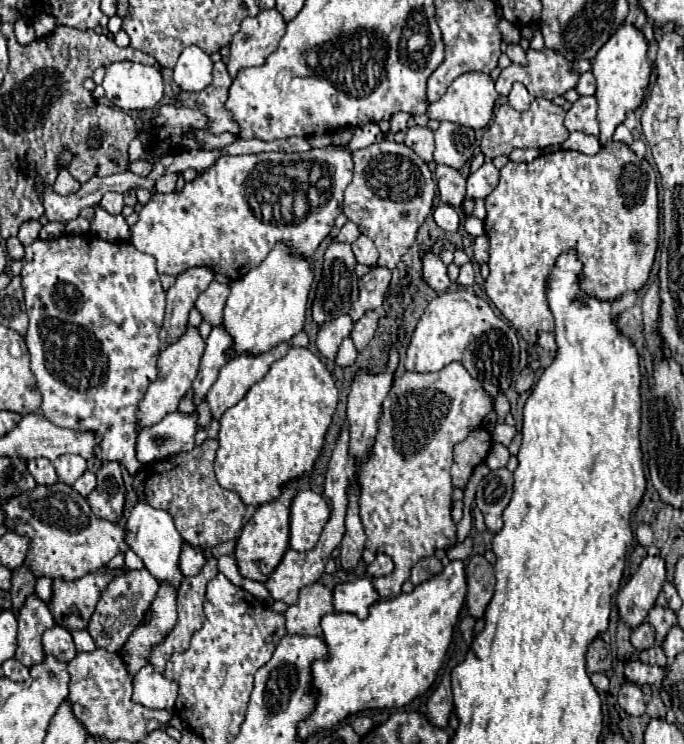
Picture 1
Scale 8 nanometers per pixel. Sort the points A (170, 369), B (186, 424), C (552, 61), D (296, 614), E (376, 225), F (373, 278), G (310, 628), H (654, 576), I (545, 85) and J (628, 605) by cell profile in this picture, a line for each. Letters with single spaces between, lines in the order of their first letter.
A
B
C I
D G
E
F
H J

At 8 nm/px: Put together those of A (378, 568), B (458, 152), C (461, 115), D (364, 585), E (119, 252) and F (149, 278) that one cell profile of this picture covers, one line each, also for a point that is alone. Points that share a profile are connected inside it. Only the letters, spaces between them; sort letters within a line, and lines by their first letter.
A
B
C
D
E F

